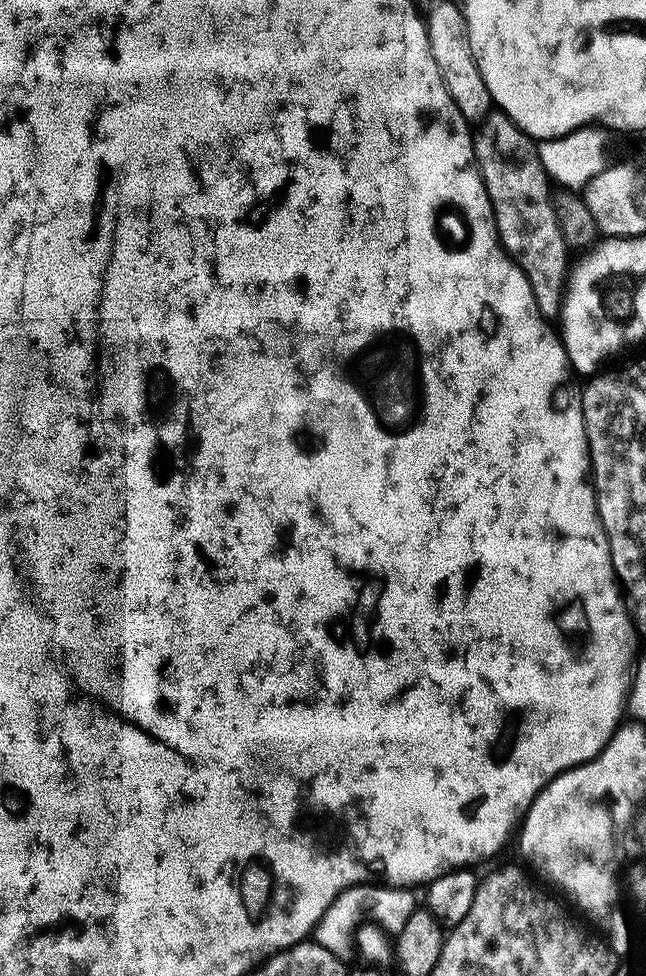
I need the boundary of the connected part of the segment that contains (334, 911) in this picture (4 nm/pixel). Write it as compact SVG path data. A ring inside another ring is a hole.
M357 884L355 888L347 888L338 893L317 921L314 929L315 943L338 957L348 958L348 955L354 952L354 937L365 922L371 922L388 934L400 932L417 909L416 894L407 888L389 888L376 884Z

